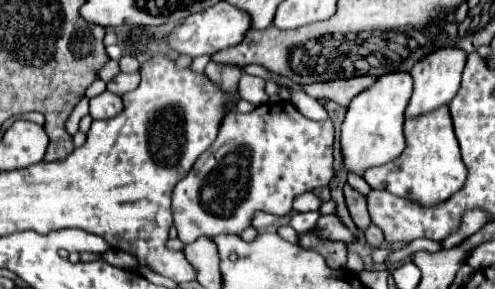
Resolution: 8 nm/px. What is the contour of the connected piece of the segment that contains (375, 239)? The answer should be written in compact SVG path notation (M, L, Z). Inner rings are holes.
M369 225L367 229L365 229L365 237L367 237L367 241L369 241L369 245L373 245L373 247L381 247L383 245L383 233L381 233L381 229L377 227L377 225Z

